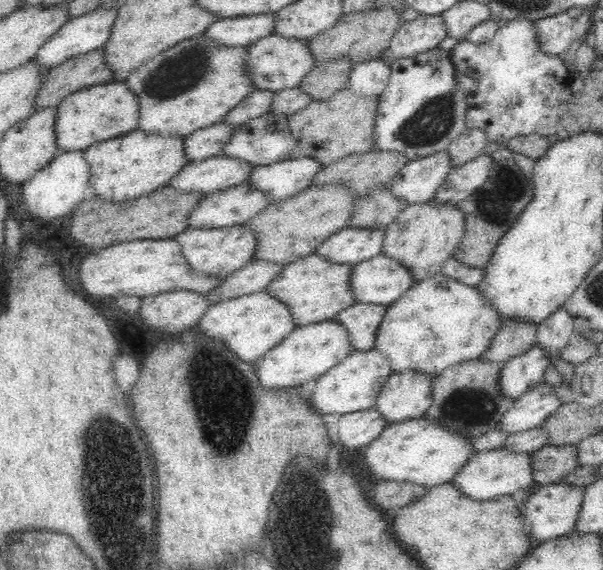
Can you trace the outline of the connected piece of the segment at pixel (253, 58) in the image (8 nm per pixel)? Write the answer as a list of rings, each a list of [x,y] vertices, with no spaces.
[[[274,33],[248,45],[246,53],[244,68],[256,90],[277,92],[298,88],[302,78],[317,64],[310,54],[307,40],[284,38]]]

